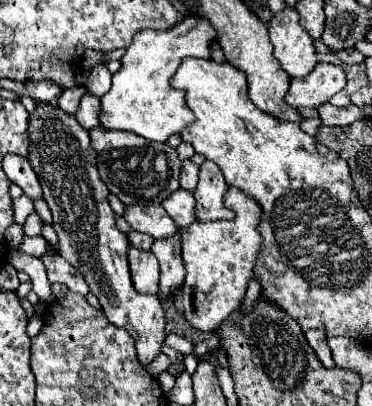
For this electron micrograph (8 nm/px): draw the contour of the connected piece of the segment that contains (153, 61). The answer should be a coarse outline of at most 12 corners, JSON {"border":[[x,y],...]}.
{"border":[[215,28],[139,30],[101,98],[101,126],[155,142],[193,120],[169,80],[209,60]]}

